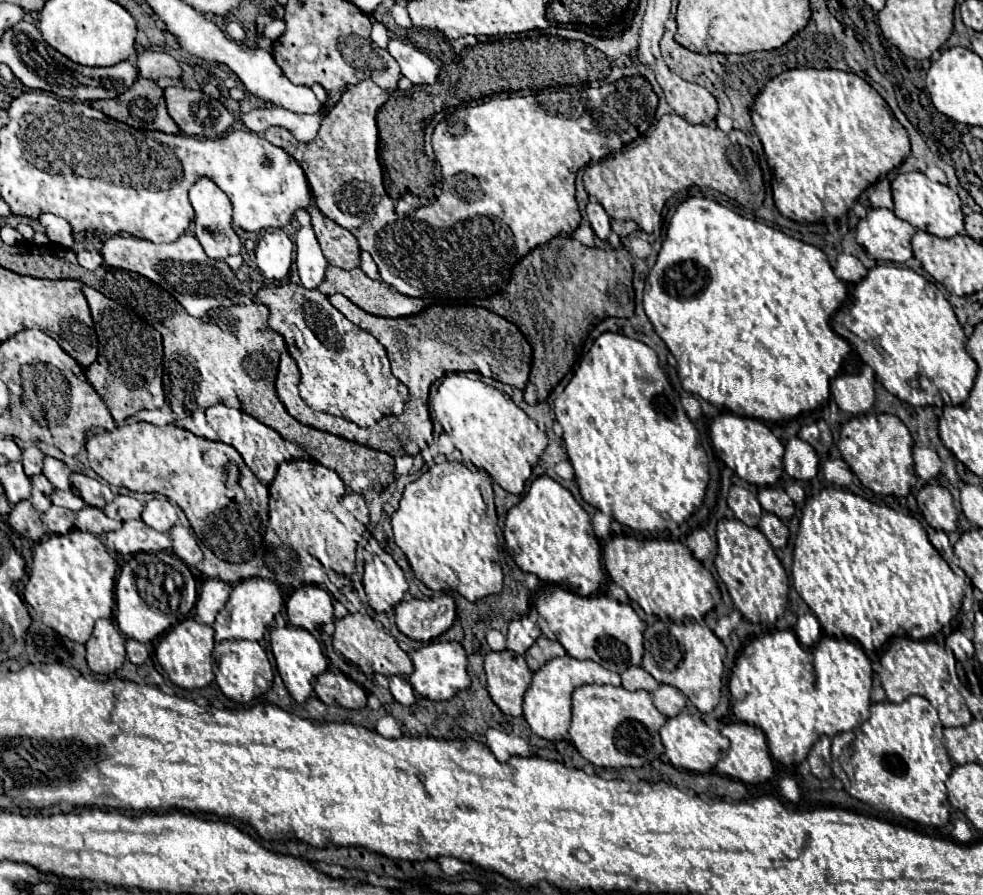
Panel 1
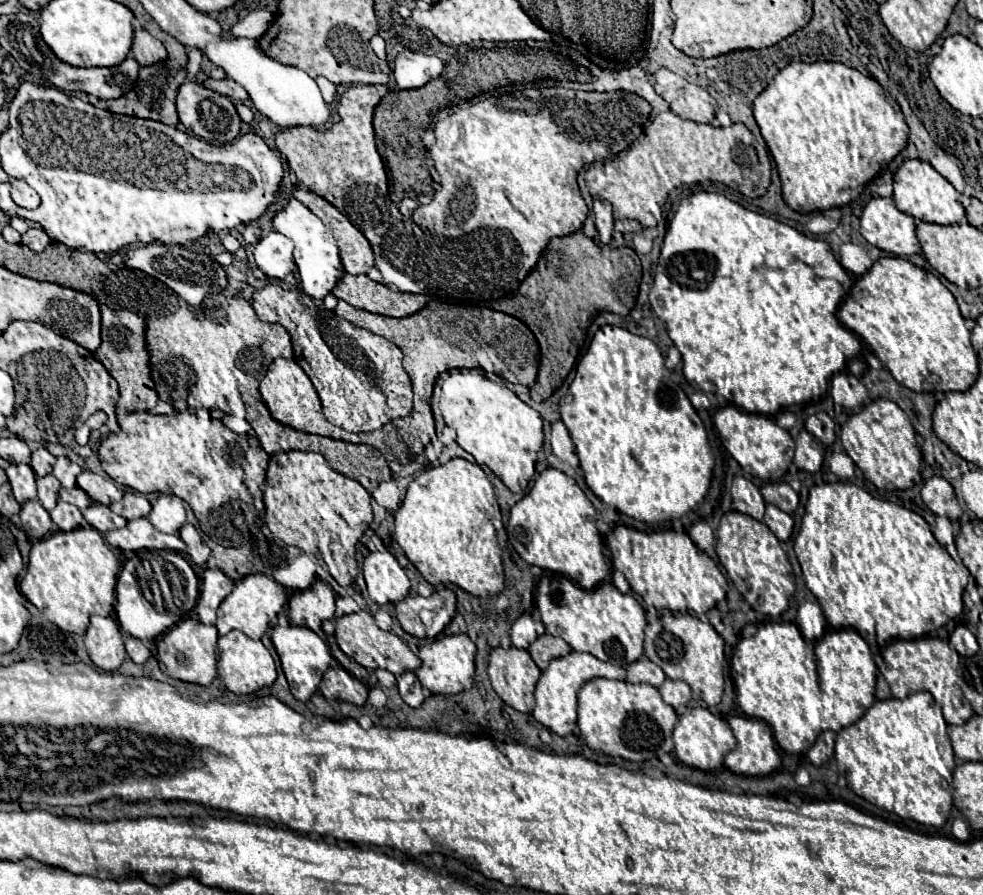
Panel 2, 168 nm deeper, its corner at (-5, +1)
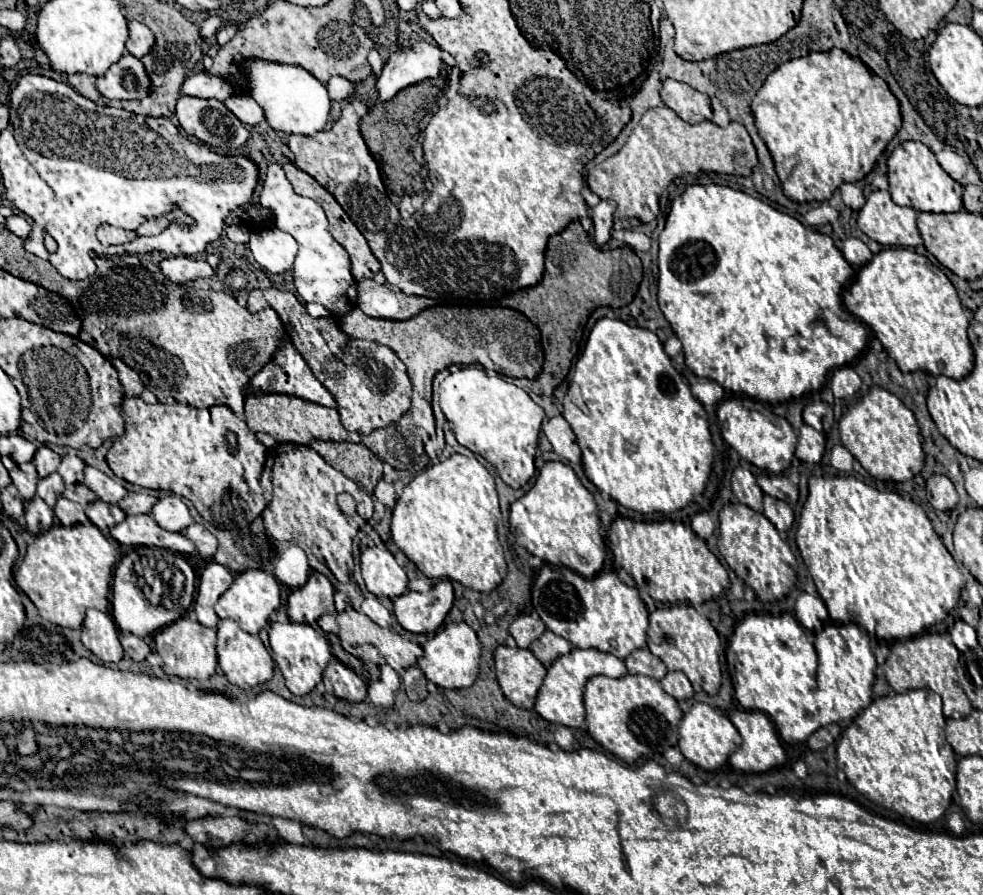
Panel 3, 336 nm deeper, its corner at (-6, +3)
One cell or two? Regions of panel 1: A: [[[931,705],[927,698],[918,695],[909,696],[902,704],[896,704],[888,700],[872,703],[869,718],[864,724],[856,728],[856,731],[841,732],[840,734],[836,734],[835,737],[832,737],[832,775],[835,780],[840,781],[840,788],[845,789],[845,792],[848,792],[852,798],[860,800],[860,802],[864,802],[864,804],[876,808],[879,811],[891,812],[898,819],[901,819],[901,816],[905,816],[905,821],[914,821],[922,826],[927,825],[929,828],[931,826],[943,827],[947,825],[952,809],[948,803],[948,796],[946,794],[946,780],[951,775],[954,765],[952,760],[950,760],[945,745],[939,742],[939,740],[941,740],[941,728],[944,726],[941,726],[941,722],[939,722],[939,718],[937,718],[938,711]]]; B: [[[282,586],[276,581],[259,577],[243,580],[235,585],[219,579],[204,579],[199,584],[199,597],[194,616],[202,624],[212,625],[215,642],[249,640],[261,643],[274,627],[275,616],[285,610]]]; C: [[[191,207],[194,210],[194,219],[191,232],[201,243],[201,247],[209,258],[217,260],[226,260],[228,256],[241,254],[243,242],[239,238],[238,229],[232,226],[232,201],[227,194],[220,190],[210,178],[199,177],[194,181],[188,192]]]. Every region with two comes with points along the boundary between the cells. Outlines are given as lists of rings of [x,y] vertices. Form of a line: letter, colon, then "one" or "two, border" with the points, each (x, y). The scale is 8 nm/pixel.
A: one
B: two, border (232, 585), (228, 598), (216, 614), (212, 625)
C: one

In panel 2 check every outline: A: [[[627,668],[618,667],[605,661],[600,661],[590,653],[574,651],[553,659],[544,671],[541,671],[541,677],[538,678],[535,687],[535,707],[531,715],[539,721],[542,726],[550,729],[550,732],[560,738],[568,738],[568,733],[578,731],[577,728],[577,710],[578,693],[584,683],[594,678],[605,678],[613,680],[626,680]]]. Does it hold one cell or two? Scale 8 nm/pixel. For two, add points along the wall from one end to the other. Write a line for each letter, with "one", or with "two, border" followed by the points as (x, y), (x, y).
A: one

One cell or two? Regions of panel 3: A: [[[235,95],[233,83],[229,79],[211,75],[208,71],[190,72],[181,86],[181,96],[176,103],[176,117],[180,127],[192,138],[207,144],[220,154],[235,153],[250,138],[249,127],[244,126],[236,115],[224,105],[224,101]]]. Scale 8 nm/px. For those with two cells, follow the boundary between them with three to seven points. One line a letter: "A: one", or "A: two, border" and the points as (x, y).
A: two, border (181, 94), (217, 98), (223, 102)

